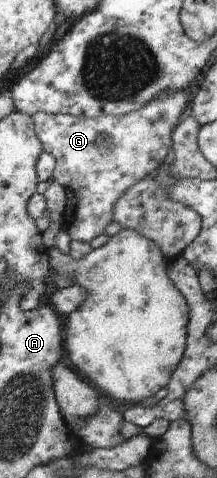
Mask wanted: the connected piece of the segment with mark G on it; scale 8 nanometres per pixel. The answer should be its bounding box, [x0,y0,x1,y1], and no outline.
[32,90,188,243]

